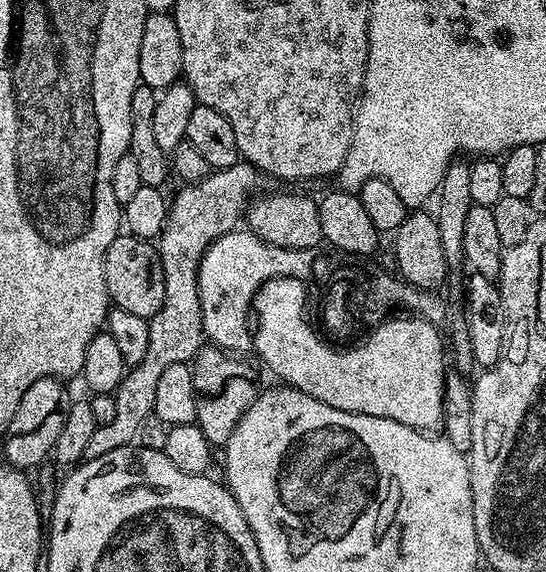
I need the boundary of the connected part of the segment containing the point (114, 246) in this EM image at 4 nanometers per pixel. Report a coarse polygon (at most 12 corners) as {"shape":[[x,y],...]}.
{"shape":[[118,233],[103,257],[110,304],[150,320],[163,309],[161,254]]}

